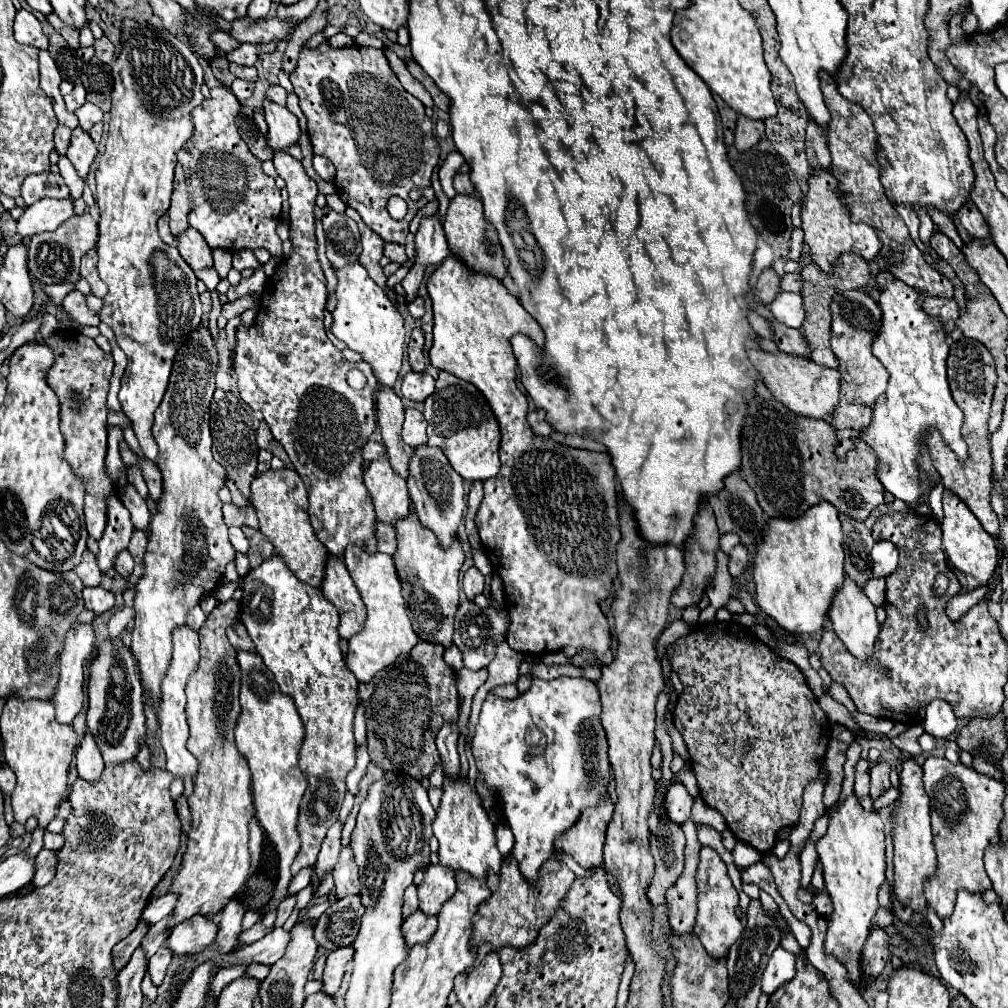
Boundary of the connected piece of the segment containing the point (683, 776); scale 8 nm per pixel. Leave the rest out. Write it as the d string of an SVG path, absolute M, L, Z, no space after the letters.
M686 764L686 766L684 766L684 768L680 770L680 772L678 772L678 774L674 774L674 776L672 776L672 780L670 780L668 784L666 784L666 788L664 788L664 790L668 790L668 788L670 788L670 786L672 786L674 782L680 782L680 784L684 784L689 794L693 798L697 798L698 796L700 796L700 790L698 788L697 780L692 770L690 770L690 766L688 766L688 764Z

